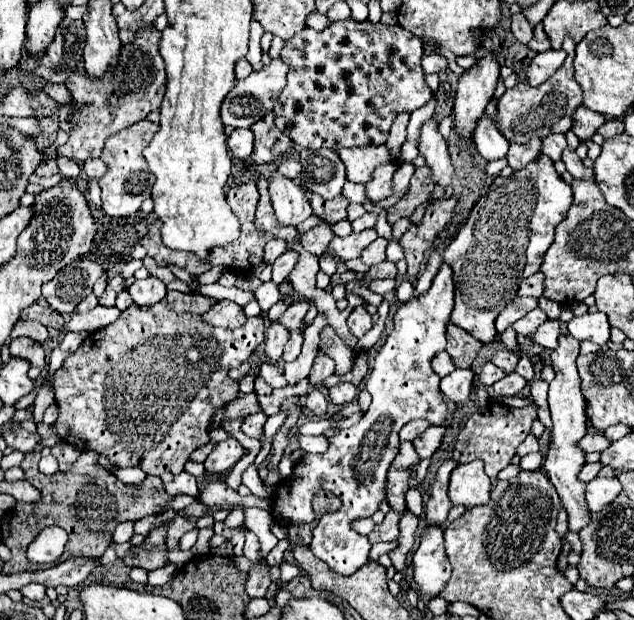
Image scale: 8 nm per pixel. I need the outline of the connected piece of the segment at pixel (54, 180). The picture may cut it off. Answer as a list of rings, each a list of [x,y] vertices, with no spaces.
[[[56,174],[50,178],[38,177],[38,175],[30,175],[28,183],[36,183],[36,185],[41,185],[45,188],[49,188],[57,185],[58,183],[62,183],[62,181],[65,181],[66,179],[66,177],[60,174]]]

